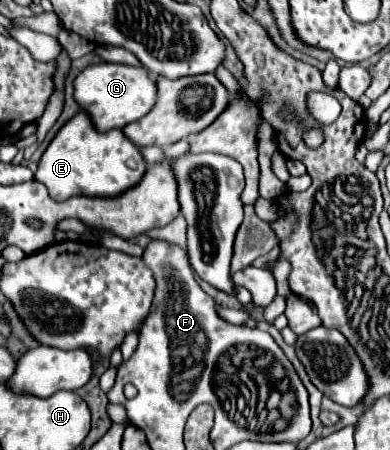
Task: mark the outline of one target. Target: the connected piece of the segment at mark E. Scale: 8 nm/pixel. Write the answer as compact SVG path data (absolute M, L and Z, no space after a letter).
M79 110L55 134L39 160L35 180L43 182L55 200L65 200L77 194L85 196L117 196L129 186L135 186L147 170L139 148L127 140L121 130L99 132L85 110Z

